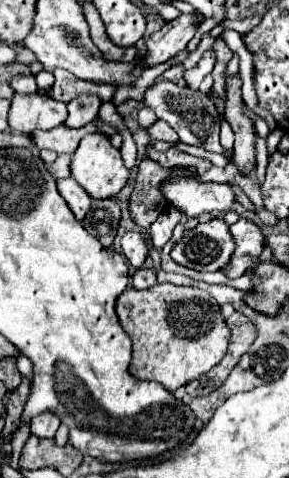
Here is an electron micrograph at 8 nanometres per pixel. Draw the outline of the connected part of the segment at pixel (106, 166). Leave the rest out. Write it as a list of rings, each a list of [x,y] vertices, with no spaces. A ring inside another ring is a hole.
[[[91,132],[91,134],[83,136],[83,140],[79,142],[79,148],[75,150],[73,160],[71,160],[71,174],[85,188],[85,192],[91,198],[117,196],[119,190],[129,180],[129,170],[123,166],[121,152],[117,148],[113,148],[109,138],[105,134],[101,134],[101,132]]]

